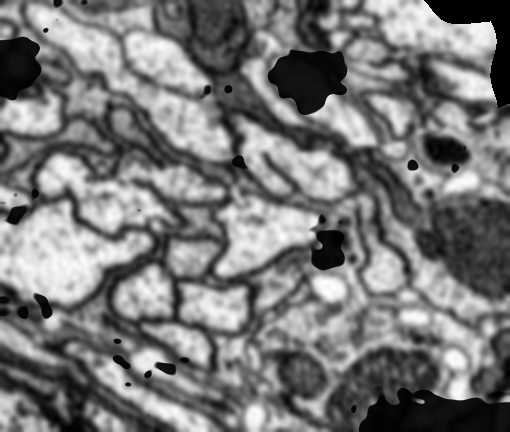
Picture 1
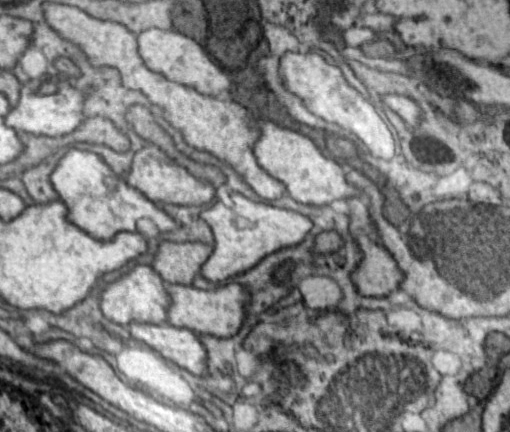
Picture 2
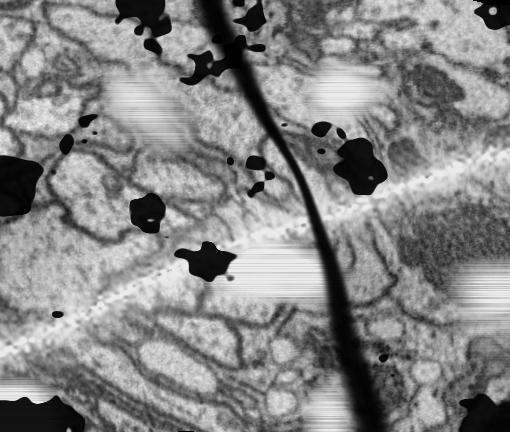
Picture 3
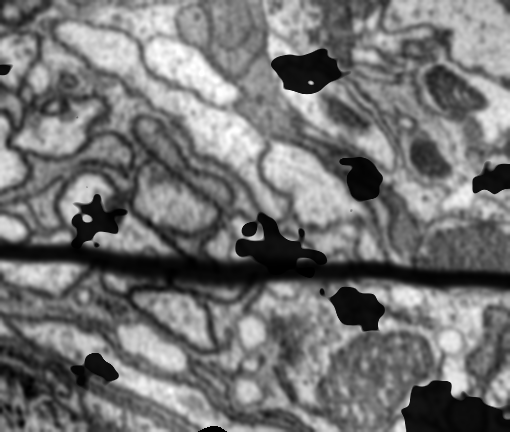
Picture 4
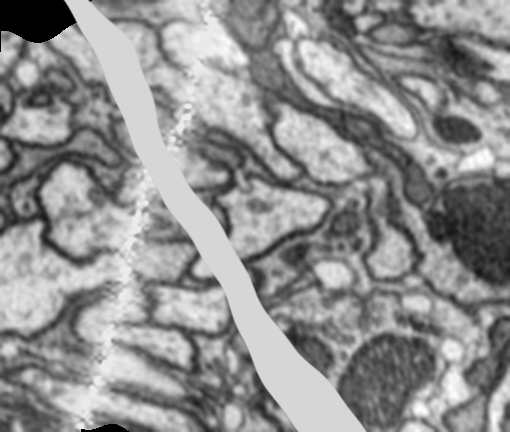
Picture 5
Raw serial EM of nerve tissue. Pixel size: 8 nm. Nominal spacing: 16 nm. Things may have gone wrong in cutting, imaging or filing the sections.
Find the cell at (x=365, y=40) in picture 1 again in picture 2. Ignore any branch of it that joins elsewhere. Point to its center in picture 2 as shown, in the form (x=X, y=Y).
(x=381, y=49)

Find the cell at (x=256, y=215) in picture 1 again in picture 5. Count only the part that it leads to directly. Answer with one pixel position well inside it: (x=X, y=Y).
(x=252, y=233)

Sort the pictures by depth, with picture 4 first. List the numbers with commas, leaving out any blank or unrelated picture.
4, 3, 2, 5, 1

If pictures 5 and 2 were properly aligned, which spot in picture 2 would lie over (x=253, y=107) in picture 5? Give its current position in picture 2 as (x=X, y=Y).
(x=232, y=127)

